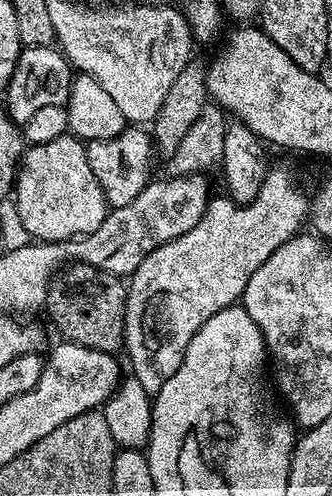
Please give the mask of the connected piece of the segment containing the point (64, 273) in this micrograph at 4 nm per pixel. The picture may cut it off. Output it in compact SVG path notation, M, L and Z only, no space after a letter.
M68 264L51 280L45 310L51 313L56 328L66 341L118 355L124 349L126 303L127 286L120 275L98 270L95 266Z

